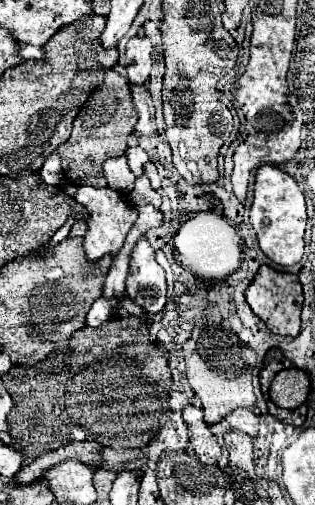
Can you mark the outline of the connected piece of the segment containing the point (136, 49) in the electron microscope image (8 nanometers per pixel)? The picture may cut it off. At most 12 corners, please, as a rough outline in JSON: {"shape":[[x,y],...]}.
{"shape":[[130,38],[126,74],[130,84],[146,84],[152,64],[152,42]]}

